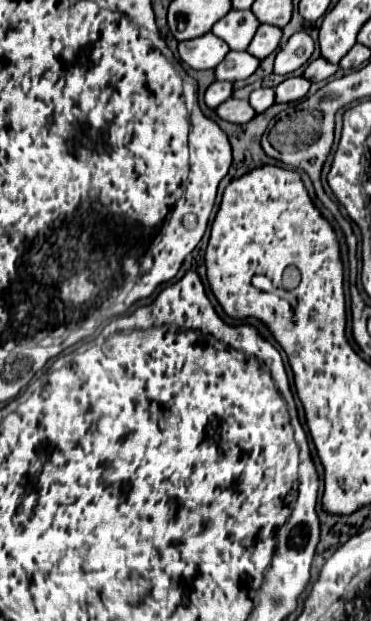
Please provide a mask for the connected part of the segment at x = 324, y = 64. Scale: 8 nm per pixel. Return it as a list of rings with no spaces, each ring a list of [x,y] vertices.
[[[317,58],[307,66],[303,76],[311,82],[321,82],[321,80],[327,80],[329,76],[333,76],[337,70],[339,70],[339,64],[331,64],[325,58]]]

